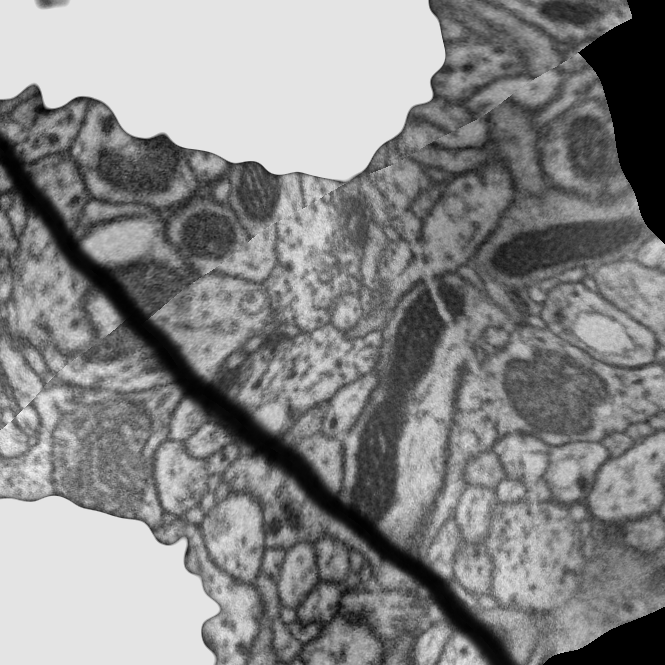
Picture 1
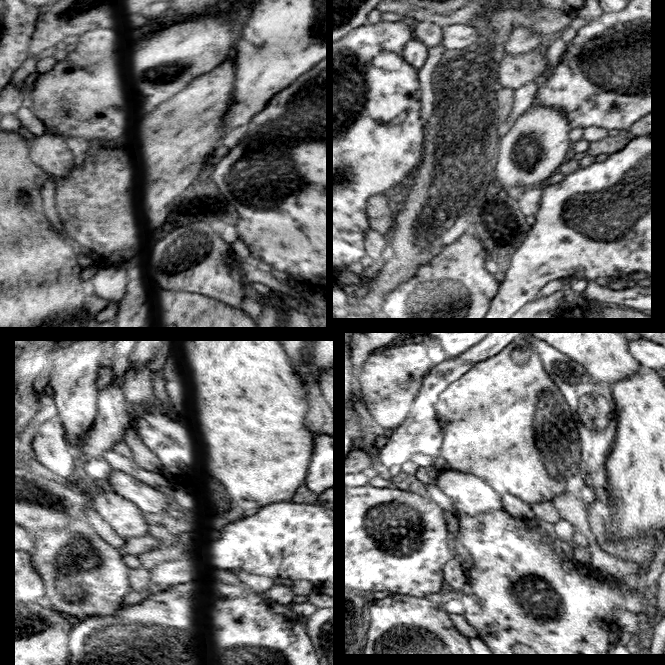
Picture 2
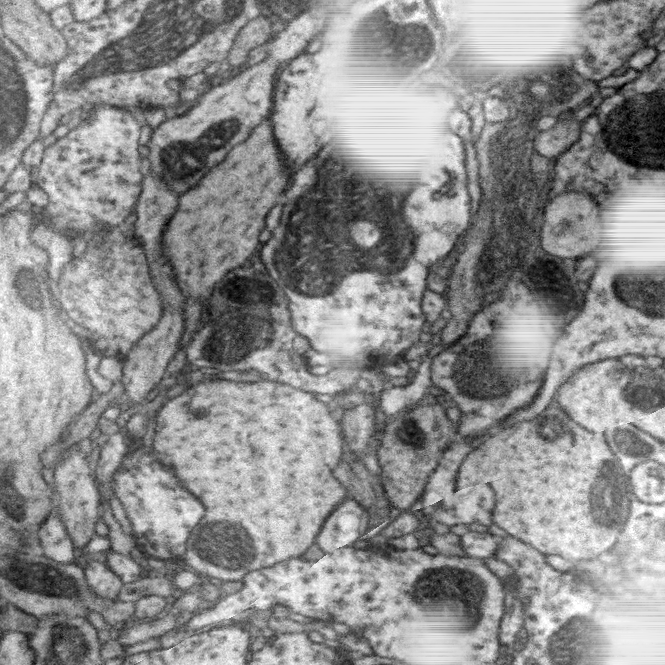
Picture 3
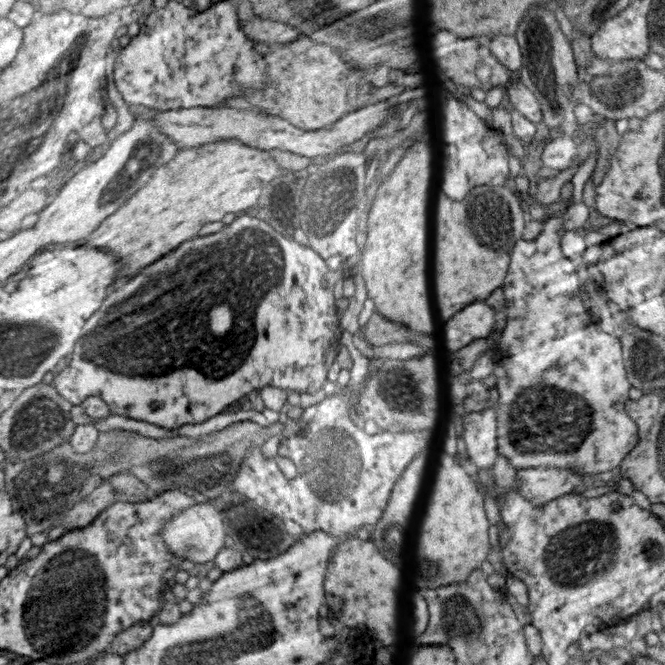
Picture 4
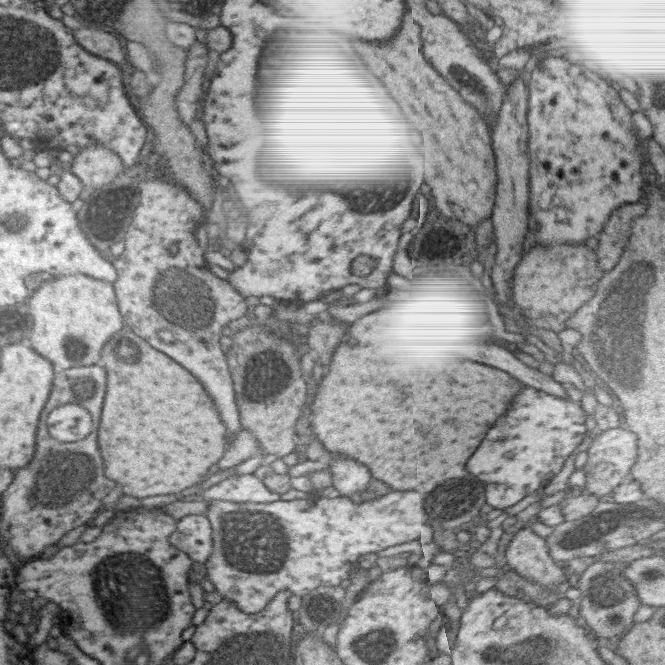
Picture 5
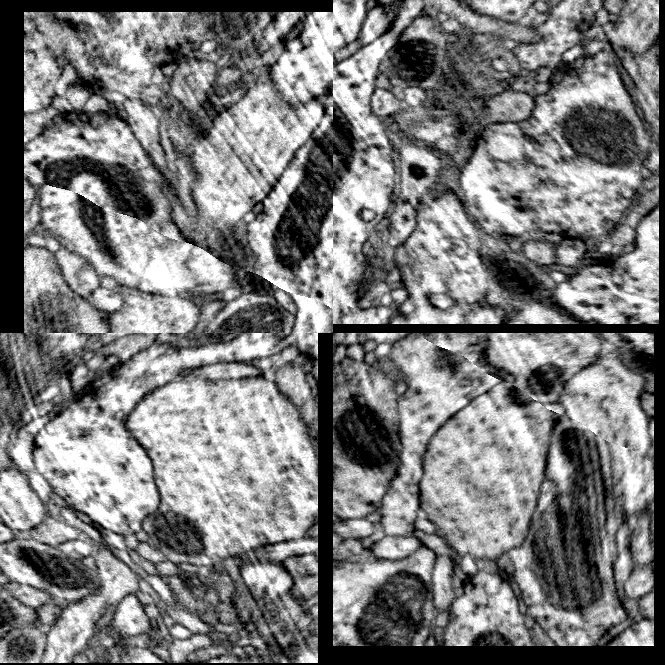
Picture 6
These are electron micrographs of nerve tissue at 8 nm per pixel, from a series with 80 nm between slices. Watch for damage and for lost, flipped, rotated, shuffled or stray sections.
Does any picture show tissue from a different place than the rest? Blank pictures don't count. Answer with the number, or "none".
1

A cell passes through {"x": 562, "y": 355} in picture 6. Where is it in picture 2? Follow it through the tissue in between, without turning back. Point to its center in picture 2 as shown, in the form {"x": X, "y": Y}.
{"x": 603, "y": 352}

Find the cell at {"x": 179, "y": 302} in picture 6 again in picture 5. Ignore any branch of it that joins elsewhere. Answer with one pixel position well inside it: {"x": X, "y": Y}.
{"x": 550, "y": 285}

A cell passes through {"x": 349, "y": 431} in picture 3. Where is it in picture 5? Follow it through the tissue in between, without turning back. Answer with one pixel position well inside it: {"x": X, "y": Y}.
{"x": 324, "y": 337}

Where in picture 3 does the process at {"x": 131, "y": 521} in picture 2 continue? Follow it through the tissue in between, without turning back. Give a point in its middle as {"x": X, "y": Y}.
{"x": 105, "y": 582}

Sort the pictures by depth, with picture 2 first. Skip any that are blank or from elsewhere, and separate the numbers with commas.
2, 3, 4, 5, 6

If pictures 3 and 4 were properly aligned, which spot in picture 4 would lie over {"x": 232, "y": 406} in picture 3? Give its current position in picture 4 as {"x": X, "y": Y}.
{"x": 395, "y": 210}

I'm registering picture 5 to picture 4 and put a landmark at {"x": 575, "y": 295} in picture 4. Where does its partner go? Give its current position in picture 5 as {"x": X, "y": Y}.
{"x": 381, "y": 548}

